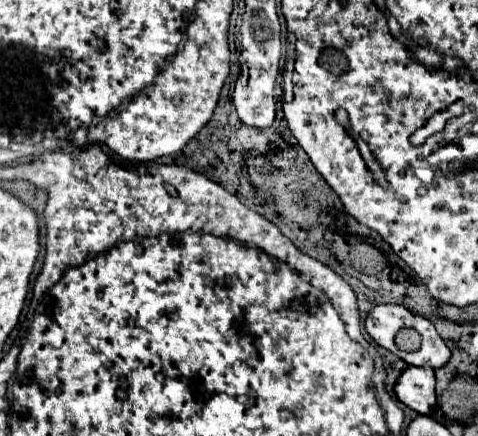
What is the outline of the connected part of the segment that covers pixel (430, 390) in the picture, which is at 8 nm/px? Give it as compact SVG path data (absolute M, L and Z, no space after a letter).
M408 367L396 383L396 395L404 405L418 411L420 415L432 415L436 411L434 387L436 377L432 369Z

